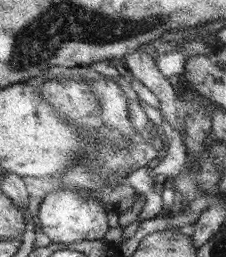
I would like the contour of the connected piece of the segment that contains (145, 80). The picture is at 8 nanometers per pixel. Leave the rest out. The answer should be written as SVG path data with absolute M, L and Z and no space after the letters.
M141 46L129 54L124 62L134 78L142 82L161 102L160 112L168 119L168 123L180 132L181 118L178 114L178 96L169 79L159 70L157 61L146 52L148 46Z

